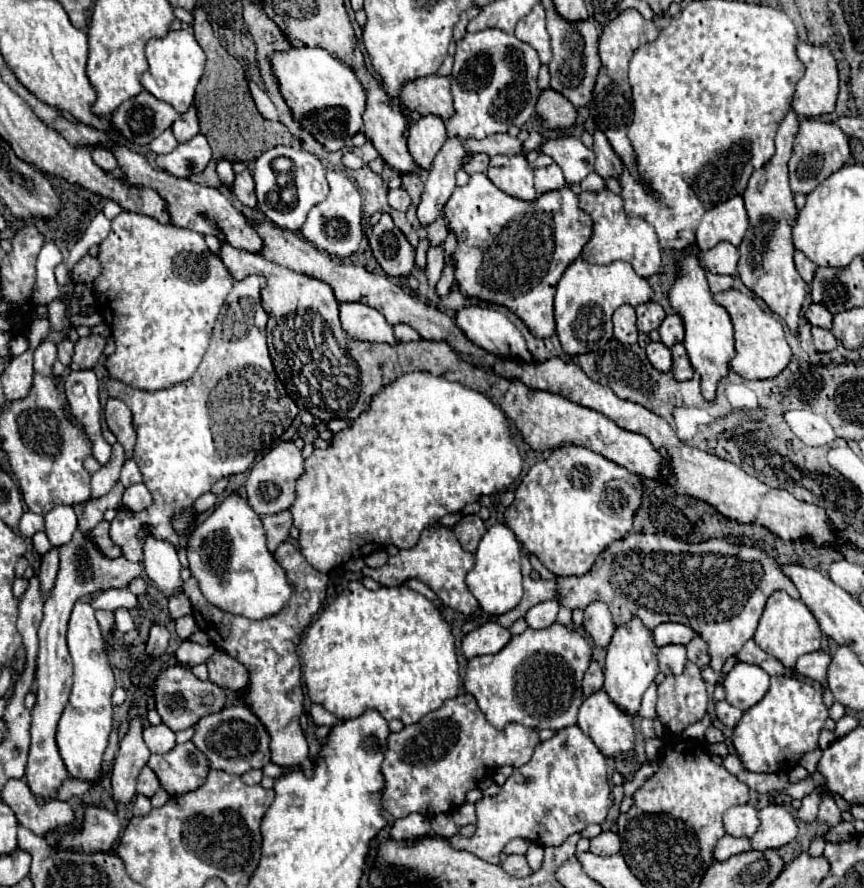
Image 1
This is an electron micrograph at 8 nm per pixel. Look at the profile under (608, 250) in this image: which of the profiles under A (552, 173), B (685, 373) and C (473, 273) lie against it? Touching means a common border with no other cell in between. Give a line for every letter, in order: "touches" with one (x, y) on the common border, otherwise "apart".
A: apart
B: apart
C: touches (591, 220)

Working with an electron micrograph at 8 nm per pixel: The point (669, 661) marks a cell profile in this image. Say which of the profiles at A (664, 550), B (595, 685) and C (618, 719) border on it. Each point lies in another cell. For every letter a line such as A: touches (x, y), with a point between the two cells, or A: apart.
A: apart
B: apart
C: apart

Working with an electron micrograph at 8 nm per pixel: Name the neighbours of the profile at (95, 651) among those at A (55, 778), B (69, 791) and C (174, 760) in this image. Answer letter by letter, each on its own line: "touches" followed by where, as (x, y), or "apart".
A: touches (70, 690)
B: touches (83, 778)
C: apart

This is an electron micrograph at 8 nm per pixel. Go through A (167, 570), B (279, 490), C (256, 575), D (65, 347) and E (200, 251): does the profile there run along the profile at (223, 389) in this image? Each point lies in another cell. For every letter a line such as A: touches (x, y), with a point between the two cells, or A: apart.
A: touches (155, 538)
B: touches (257, 459)
C: touches (191, 535)
D: apart
E: touches (168, 386)

